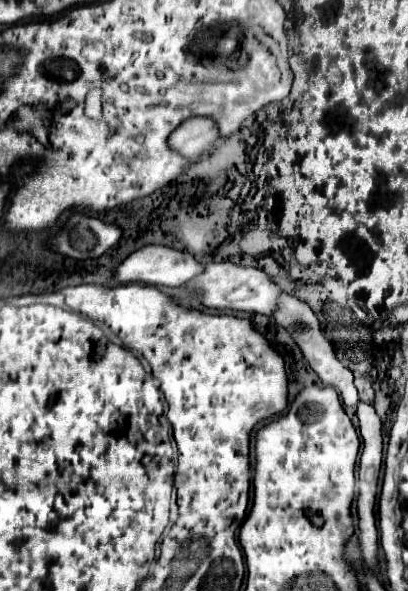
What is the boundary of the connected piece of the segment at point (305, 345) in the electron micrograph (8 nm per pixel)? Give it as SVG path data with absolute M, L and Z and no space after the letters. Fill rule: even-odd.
M283 294L281 300L279 300L279 308L277 308L277 312L273 314L273 318L275 318L275 322L277 322L279 326L283 326L283 328L293 336L293 340L299 344L305 360L307 360L309 366L315 370L315 374L321 378L321 382L323 382L325 386L337 388L339 394L341 394L341 398L343 398L343 404L345 404L345 406L355 406L355 404L359 402L359 396L357 396L357 388L353 386L353 374L351 374L349 368L345 368L345 366L337 360L335 348L333 348L333 344L323 336L321 324L319 324L319 320L317 320L317 316L313 314L311 306L309 306L307 302L303 302L303 300L297 300L295 296Z

